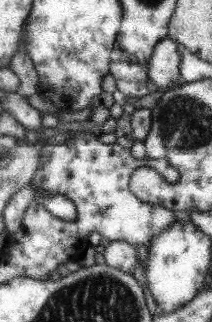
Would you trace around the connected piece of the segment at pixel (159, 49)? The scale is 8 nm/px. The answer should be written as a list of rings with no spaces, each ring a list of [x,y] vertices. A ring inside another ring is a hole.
[[[166,37],[155,45],[148,65],[148,77],[164,92],[180,83],[179,75],[179,43]]]

